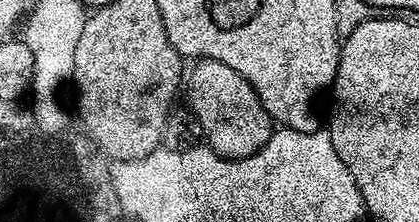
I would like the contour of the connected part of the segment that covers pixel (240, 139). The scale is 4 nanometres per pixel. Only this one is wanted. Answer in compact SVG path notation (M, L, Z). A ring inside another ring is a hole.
M201 59L191 66L192 72L186 75L186 103L196 114L207 146L221 159L245 159L262 149L273 133L274 120L268 116L268 110L252 86L238 73L234 73L230 65L222 65L222 61Z

